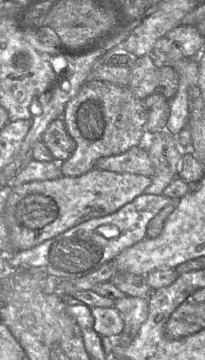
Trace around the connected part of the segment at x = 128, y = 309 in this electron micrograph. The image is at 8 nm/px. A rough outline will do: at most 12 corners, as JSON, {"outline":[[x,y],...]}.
{"outline":[[125,296],[114,306],[124,321],[116,338],[129,344],[148,316],[148,299]]}

